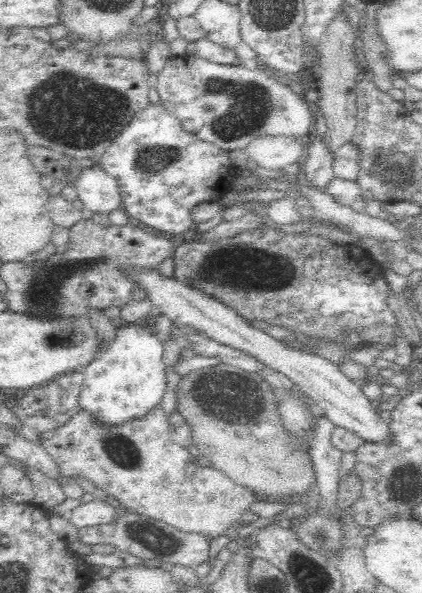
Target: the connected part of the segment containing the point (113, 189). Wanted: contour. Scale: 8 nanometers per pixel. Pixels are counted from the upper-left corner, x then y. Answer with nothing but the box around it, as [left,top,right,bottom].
[74,163,124,216]

